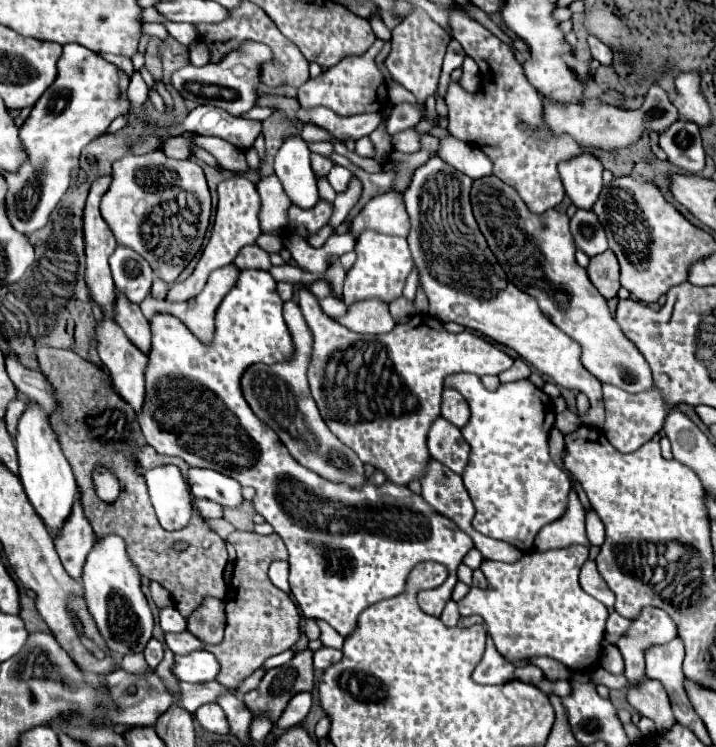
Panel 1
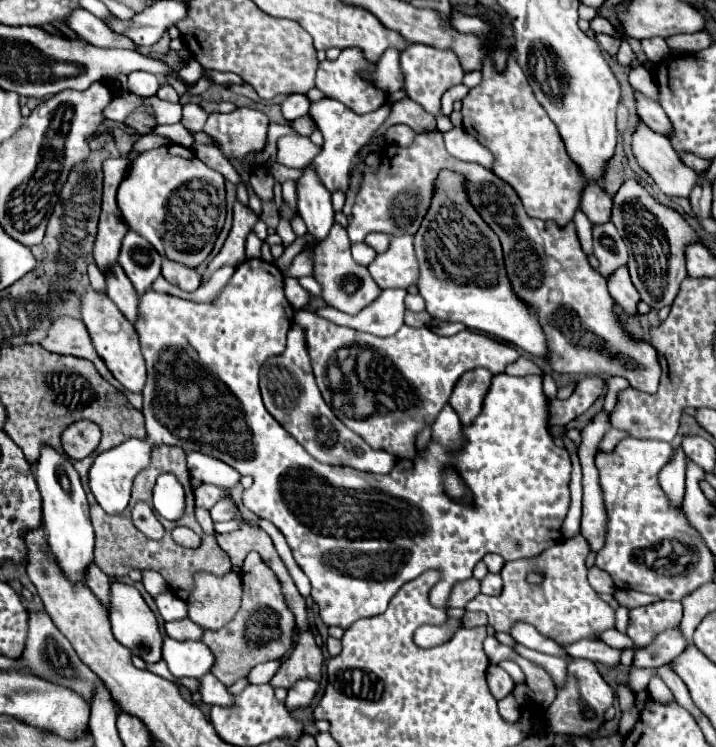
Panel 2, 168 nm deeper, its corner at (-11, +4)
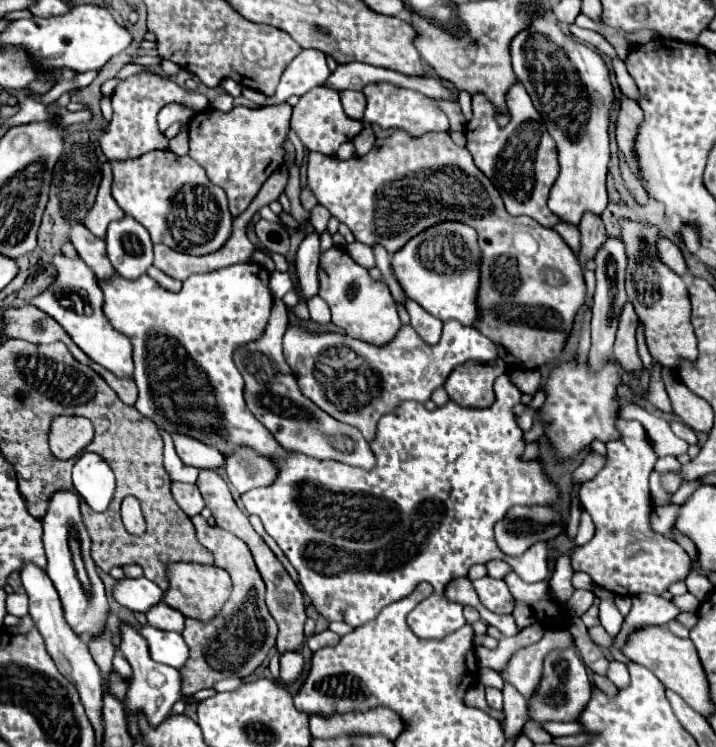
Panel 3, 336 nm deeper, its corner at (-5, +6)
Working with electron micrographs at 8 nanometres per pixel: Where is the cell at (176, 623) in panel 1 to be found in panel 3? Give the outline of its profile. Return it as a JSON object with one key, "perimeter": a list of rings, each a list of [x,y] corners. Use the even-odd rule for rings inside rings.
{"perimeter":[[[124,577],[116,581],[112,597],[116,599],[116,603],[120,603],[130,611],[146,613],[152,605],[162,601],[162,589],[152,581],[148,581],[146,577],[138,577],[138,579]]]}

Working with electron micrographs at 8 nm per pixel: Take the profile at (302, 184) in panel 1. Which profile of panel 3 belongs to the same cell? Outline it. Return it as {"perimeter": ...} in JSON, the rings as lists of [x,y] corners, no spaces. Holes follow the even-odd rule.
{"perimeter":[[[310,233],[302,241],[296,253],[296,275],[298,275],[298,285],[304,301],[318,295],[318,257],[320,257],[318,235]]]}

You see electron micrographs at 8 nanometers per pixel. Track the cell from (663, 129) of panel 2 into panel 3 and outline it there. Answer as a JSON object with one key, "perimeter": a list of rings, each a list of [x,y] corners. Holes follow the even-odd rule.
{"perimeter":[[[618,57],[612,59],[612,71],[614,71],[616,83],[618,83],[618,87],[622,89],[622,93],[626,93],[626,95],[630,95],[630,97],[636,99],[636,97],[638,97],[636,83],[634,83],[634,79],[628,75],[628,71],[626,71],[626,67],[624,67],[624,63],[622,63],[622,59],[618,59]]]}

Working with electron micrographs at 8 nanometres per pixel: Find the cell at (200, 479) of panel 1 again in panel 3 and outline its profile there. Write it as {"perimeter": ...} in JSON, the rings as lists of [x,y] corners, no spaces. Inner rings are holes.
{"perimeter":[[[180,433],[172,435],[174,447],[178,457],[192,467],[198,469],[218,469],[224,465],[224,455],[218,453],[212,445],[206,445],[202,441],[194,441],[192,437],[182,437]]]}

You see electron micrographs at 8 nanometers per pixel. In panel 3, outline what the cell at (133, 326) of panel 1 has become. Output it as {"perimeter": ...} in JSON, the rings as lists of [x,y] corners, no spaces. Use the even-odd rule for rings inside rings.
{"perimeter":[[[84,223],[74,225],[74,229],[70,229],[70,241],[76,247],[80,259],[94,271],[94,275],[98,279],[108,279],[114,269],[110,265],[110,261],[106,259],[106,245],[102,239],[94,237]]]}

